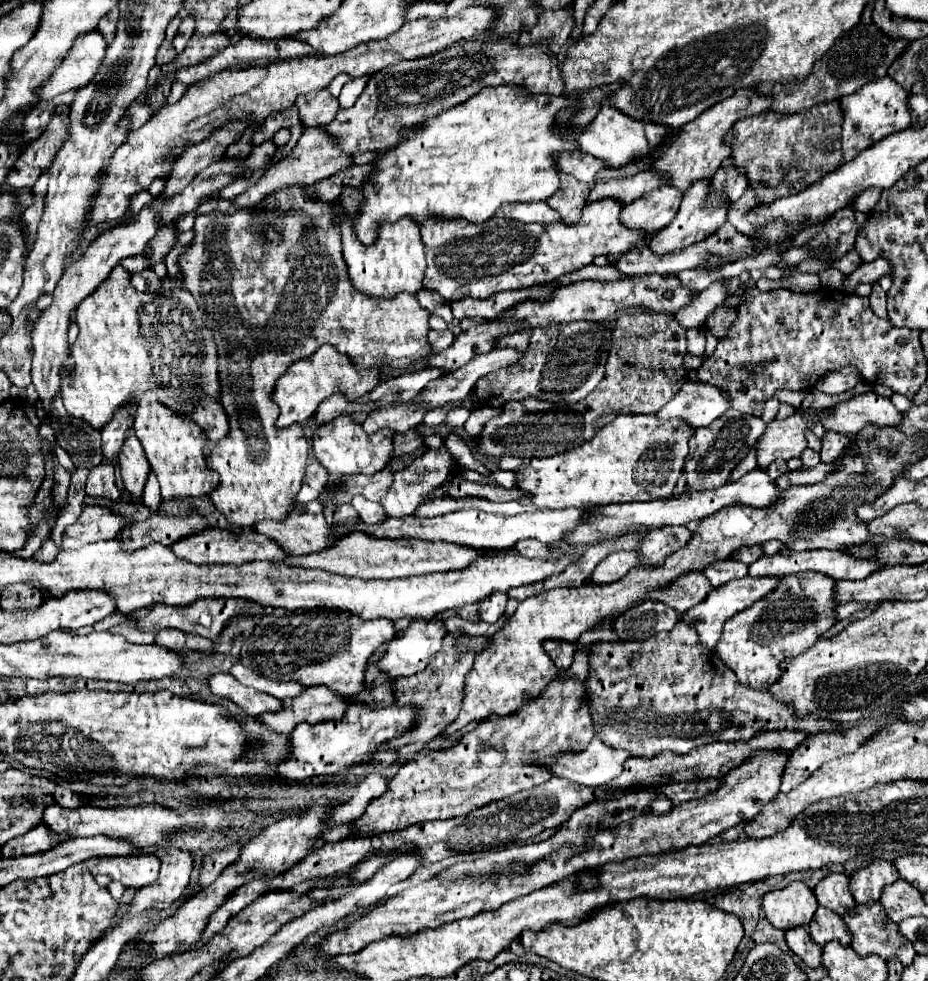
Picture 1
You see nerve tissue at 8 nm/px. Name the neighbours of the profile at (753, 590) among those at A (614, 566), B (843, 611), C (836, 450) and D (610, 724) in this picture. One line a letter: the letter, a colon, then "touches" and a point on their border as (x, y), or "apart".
A: apart
B: apart
C: apart
D: touches (697, 632)

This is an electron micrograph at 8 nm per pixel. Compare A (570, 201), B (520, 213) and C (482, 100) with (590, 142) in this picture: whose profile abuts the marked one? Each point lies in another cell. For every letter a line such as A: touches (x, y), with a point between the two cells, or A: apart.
A: apart
B: apart
C: touches (559, 133)

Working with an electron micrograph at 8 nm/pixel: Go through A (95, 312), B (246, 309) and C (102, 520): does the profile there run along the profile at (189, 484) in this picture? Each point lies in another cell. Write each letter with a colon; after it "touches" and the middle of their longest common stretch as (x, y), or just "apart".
A: touches (155, 394)
B: touches (217, 475)
C: apart

